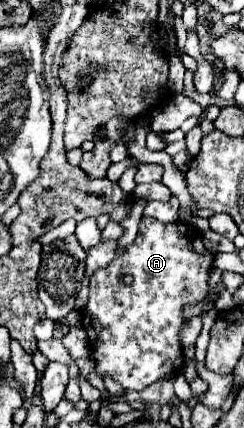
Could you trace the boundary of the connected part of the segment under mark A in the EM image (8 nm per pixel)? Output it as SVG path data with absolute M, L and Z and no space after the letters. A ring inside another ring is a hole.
M142 217L142 221L140 221L140 231L138 231L134 243L126 245L124 251L122 251L122 253L120 253L120 255L118 255L108 267L98 269L98 271L92 275L92 279L90 279L88 305L84 307L84 311L82 311L82 319L80 319L80 321L82 321L82 327L84 327L86 333L88 333L90 349L92 349L92 357L96 357L96 371L98 371L100 375L110 375L110 377L114 377L124 389L132 389L132 391L142 391L142 389L146 389L148 385L152 385L152 383L164 379L166 375L170 377L170 375L178 373L180 367L184 365L184 355L182 355L182 345L180 345L180 327L188 321L188 319L184 317L182 309L184 309L186 305L196 305L196 303L200 303L200 301L204 301L204 299L208 297L208 293L210 293L208 279L210 279L212 263L214 263L214 253L208 251L208 249L204 247L204 243L202 243L202 233L200 233L198 229L194 229L190 223L186 223L186 221L160 223L160 221L156 221L154 217ZM126 273L134 277L134 281L132 281L130 285L120 283L120 277L126 275Z

